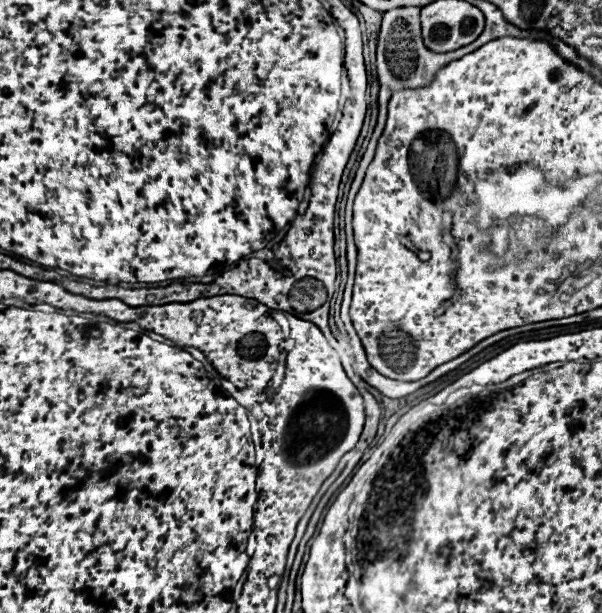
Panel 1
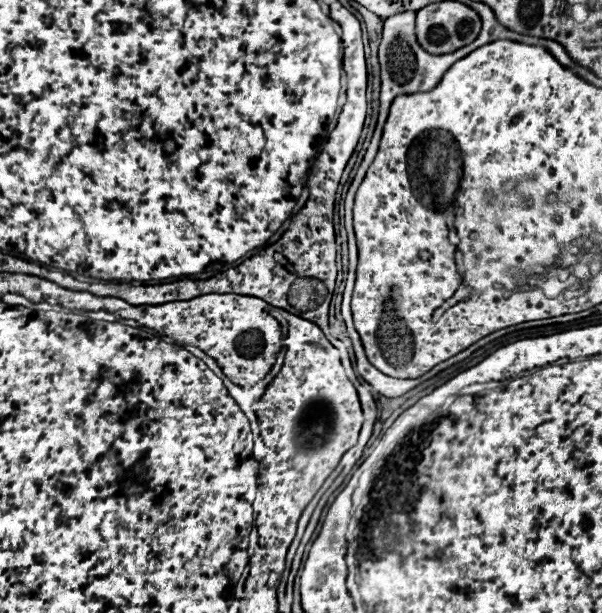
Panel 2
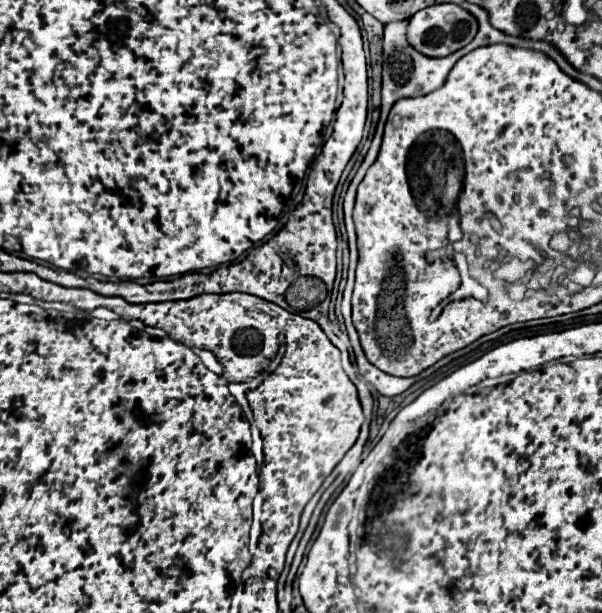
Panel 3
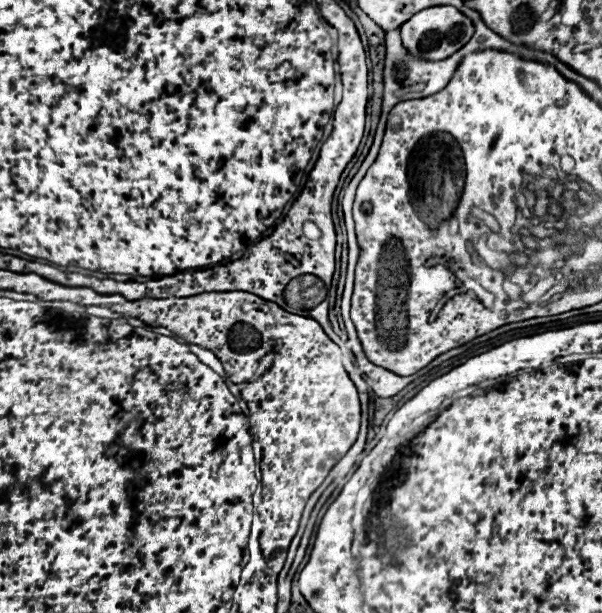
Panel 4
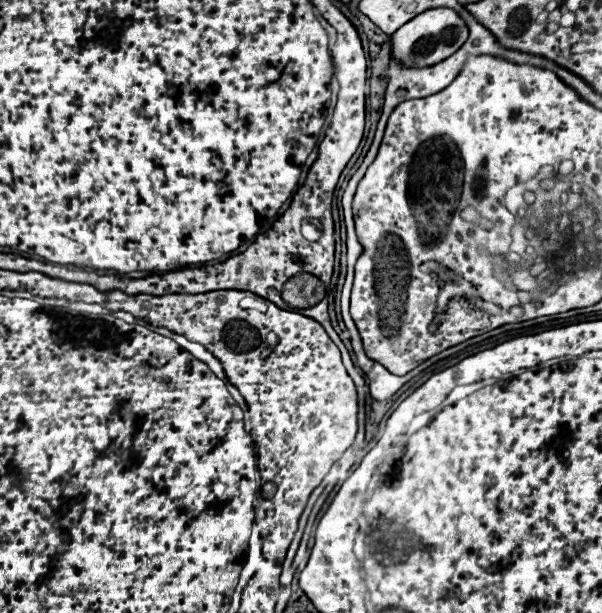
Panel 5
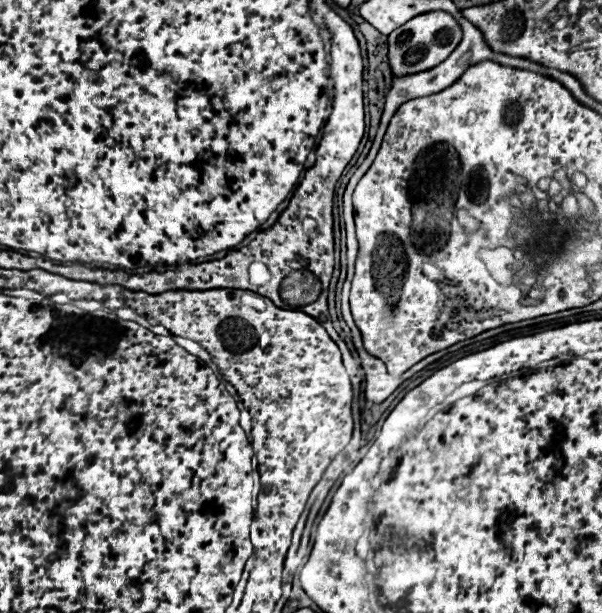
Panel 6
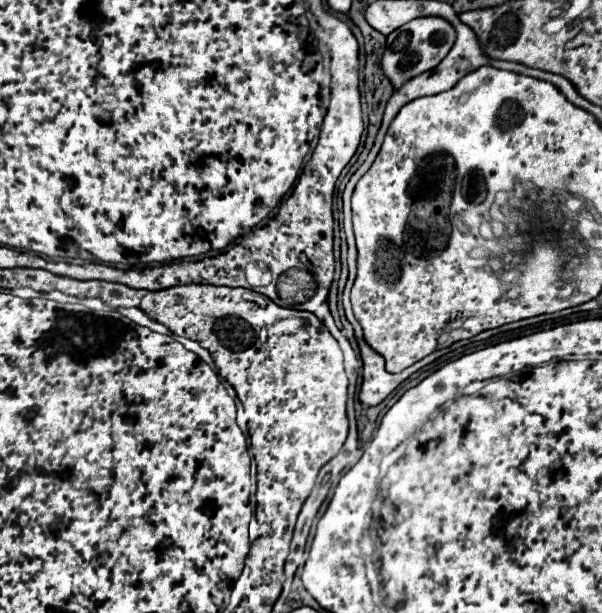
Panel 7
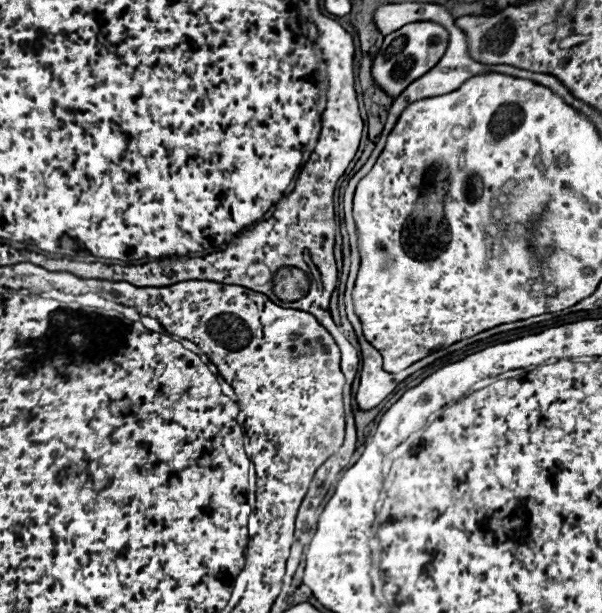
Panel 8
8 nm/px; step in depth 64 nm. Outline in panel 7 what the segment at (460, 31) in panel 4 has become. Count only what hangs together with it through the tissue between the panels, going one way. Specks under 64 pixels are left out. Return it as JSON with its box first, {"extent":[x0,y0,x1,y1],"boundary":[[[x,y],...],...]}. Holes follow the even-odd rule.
{"extent":[382,16,456,88],"boundary":[[[440,16],[416,18],[408,24],[400,26],[392,34],[388,34],[386,52],[382,56],[382,70],[390,78],[392,86],[400,88],[400,84],[408,82],[412,76],[420,76],[420,74],[436,68],[436,64],[440,64],[444,60],[444,56],[450,52],[450,48],[454,46],[454,40],[456,40],[456,30],[448,20],[444,20]]]}

